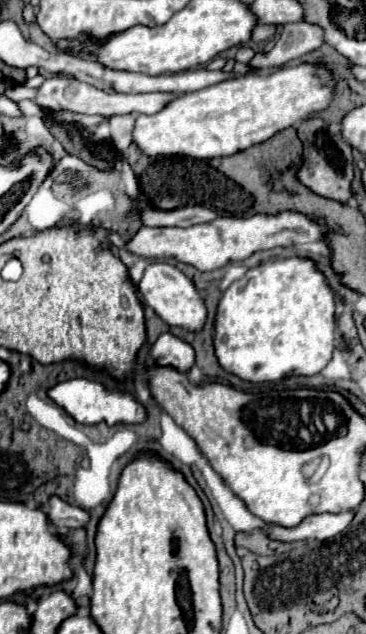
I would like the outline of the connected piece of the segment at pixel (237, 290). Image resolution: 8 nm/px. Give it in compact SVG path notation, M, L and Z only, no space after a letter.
M287 257L287 259L271 259L261 267L253 267L245 273L243 279L235 281L221 297L215 323L217 337L215 349L219 365L237 375L239 379L251 383L263 381L279 381L291 375L317 375L329 363L333 355L335 341L335 317L337 317L337 295L335 289L329 287L327 277L315 265L313 259L307 257Z

